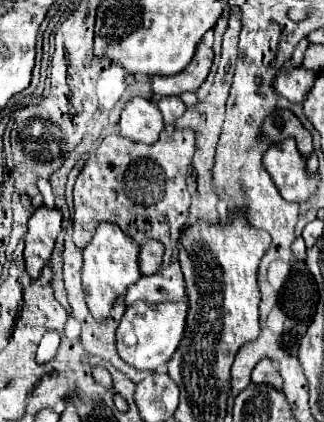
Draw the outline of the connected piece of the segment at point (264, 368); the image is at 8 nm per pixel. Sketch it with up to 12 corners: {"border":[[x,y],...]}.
{"border":[[262,358],[252,370],[252,382],[282,388],[282,376],[270,358]]}

